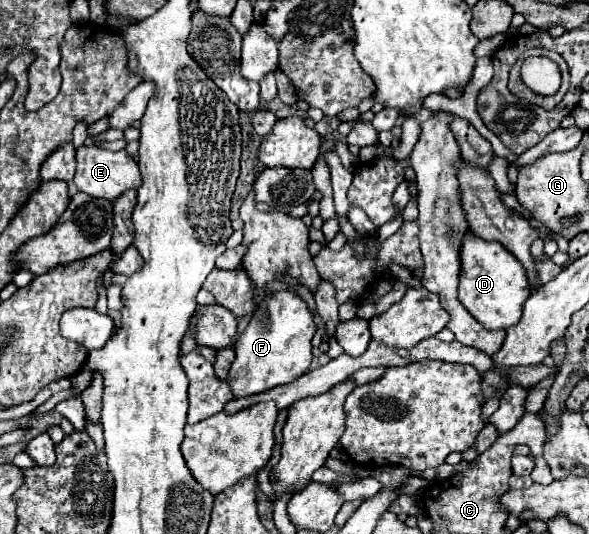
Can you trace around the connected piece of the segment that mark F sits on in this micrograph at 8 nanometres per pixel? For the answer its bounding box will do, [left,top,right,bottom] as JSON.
[228,290,316,398]

